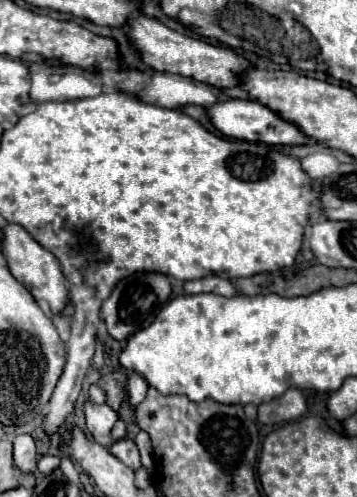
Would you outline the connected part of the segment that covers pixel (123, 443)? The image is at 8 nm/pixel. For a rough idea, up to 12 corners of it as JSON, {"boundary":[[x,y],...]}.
{"boundary":[[129,438],[117,440],[111,454],[131,470],[141,468],[139,448]]}

